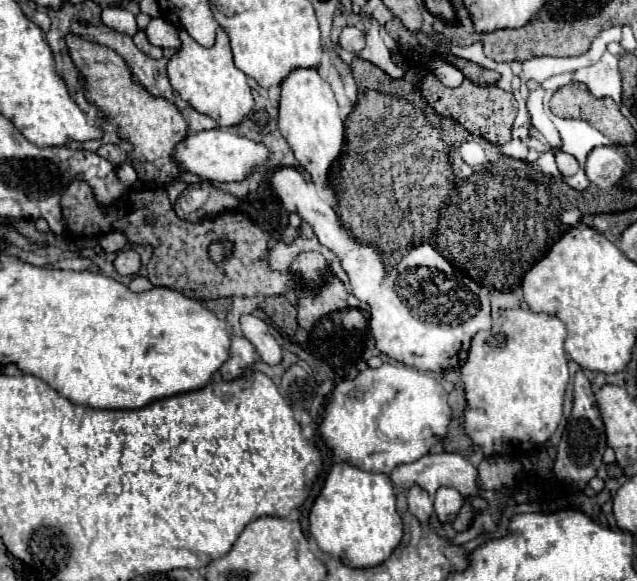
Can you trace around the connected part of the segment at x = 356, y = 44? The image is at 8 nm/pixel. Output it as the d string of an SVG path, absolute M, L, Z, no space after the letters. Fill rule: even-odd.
M345 27L339 37L339 45L345 51L361 51L365 47L365 33L357 27Z

